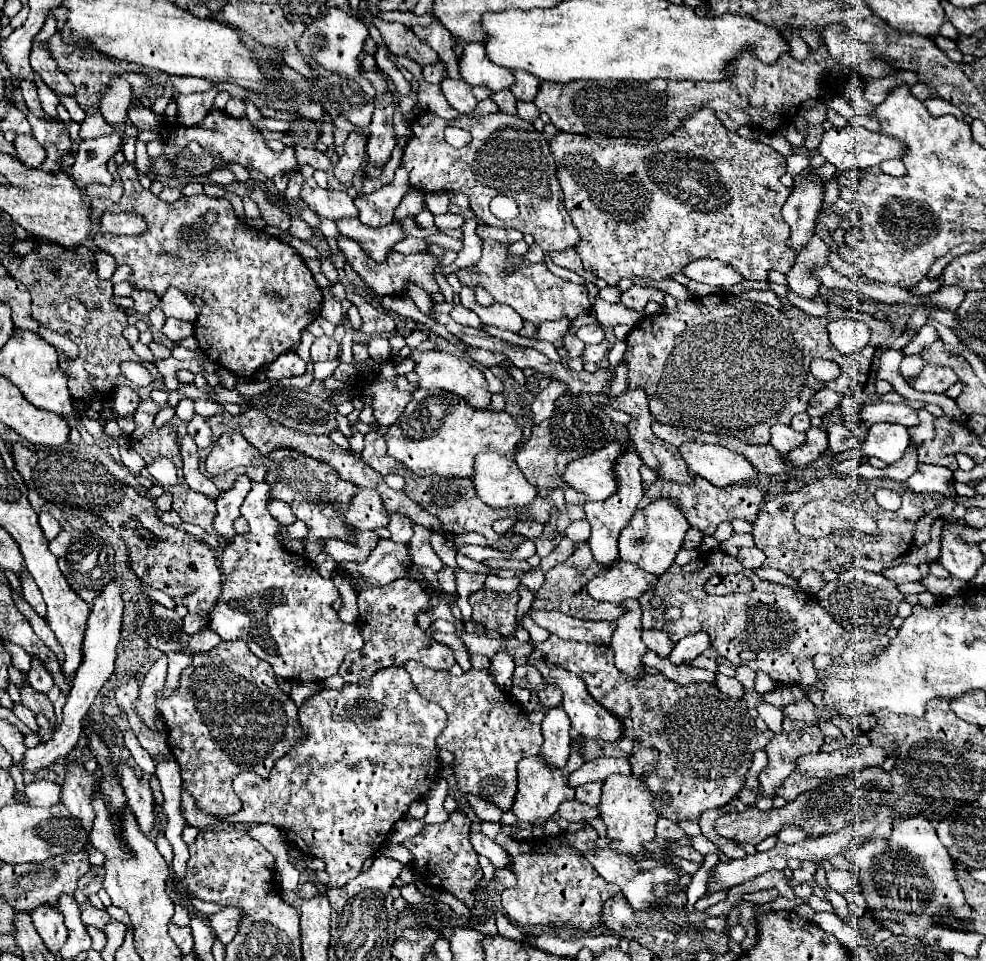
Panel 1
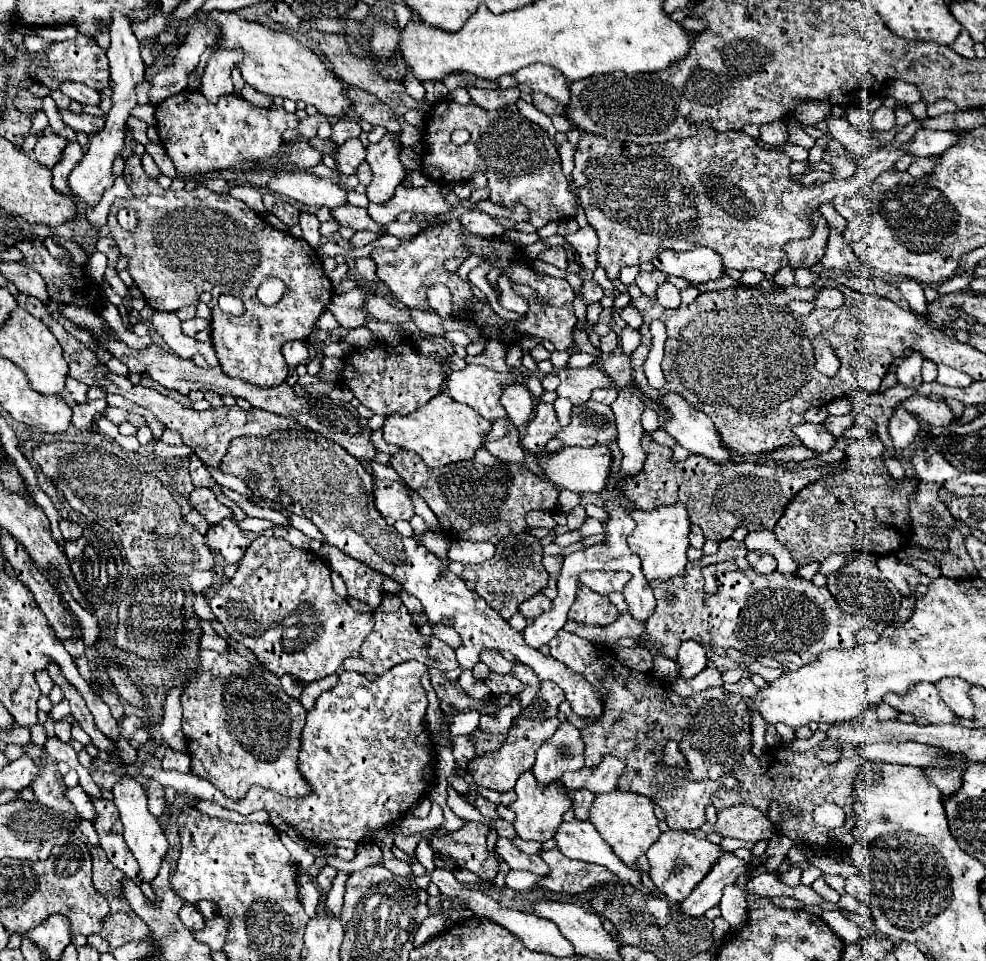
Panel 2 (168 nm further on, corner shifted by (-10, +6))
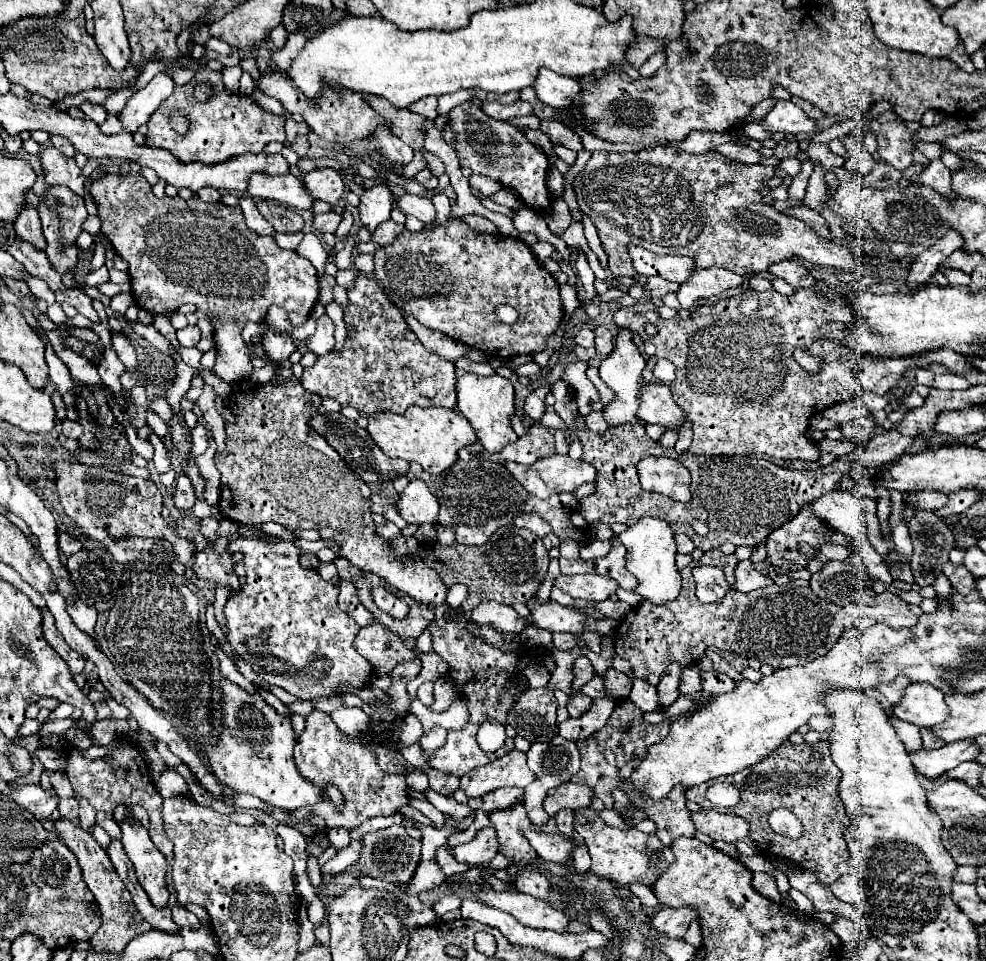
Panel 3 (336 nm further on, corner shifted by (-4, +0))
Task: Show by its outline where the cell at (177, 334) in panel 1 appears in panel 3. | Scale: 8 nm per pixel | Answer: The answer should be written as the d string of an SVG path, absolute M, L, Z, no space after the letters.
M187 326L183 330L177 330L177 340L181 346L197 346L197 342L201 340L199 328L197 326Z

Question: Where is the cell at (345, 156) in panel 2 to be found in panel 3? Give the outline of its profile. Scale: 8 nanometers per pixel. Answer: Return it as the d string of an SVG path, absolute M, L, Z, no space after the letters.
M315 168L305 174L305 186L315 200L325 200L335 206L345 192L345 176L335 168Z

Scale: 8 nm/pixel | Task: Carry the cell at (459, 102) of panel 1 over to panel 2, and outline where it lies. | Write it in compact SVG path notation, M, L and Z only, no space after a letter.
M467 88L473 102L485 110L497 110L497 108L505 108L509 104L515 104L521 96L519 88L509 88L509 90L503 90L503 88L497 88L497 90L481 90L481 88Z

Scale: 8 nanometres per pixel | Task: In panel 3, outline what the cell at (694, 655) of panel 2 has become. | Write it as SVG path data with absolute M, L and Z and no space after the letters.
M671 662L671 666L667 666L667 672L661 676L661 682L657 684L657 692L659 692L659 710L667 708L669 704L673 704L679 698L679 684L681 684L681 674L687 666L679 664L679 662Z

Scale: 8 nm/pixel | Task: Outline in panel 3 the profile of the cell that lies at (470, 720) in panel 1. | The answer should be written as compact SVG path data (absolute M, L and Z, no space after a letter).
M511 750L505 758L497 758L495 762L475 768L461 778L461 788L467 796L479 798L503 786L519 786L525 788L533 782L535 774L527 768L527 758L519 750Z

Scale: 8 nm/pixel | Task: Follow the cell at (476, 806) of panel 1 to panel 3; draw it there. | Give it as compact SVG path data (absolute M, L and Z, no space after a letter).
M499 788L495 792L489 792L481 798L469 798L469 806L473 810L503 810L503 808L511 808L513 804L517 804L523 798L523 790L521 788Z

